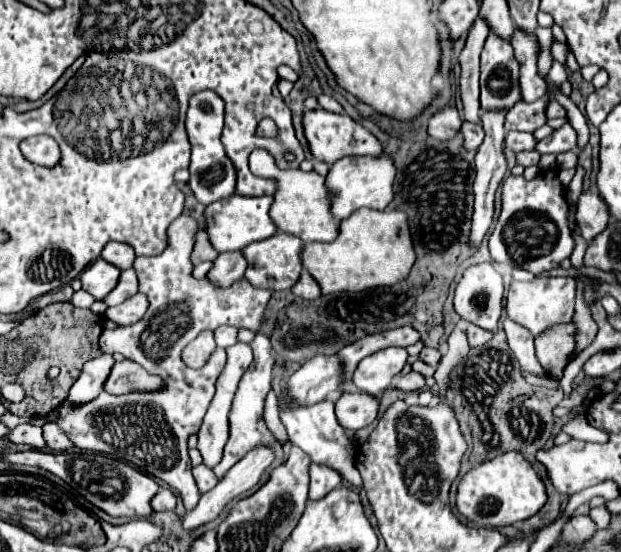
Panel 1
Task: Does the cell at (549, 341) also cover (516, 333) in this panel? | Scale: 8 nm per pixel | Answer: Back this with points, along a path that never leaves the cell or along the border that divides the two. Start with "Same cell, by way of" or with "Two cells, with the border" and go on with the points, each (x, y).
Two cells, with the border (535, 337), (536, 356), (538, 362), (540, 362), (540, 364), (542, 365), (544, 372), (547, 374), (547, 377)

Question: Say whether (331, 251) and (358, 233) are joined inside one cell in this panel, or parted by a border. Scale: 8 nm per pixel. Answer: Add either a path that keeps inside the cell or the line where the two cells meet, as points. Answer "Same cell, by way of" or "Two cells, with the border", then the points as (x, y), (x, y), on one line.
Same cell, by way of (348, 249)

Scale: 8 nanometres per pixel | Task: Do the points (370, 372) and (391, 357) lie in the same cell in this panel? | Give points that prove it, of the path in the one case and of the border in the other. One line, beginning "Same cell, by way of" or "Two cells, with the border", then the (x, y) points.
Same cell, by way of (379, 364)

